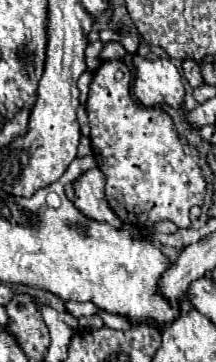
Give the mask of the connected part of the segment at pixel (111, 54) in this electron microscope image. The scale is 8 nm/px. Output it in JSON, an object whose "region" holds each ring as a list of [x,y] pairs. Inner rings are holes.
{"region":[[[106,42],[100,58],[102,60],[122,60],[126,56],[126,50],[118,42]]]}

